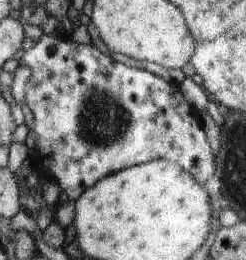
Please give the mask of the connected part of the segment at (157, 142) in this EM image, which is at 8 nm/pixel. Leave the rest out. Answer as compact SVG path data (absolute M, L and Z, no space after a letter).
M44 32L39 42L25 51L20 64L29 66L31 78L26 87L26 104L34 114L33 132L37 137L35 156L30 165L49 168L52 180L76 201L99 181L123 169L155 159L169 159L192 174L196 183L205 185L217 178L215 155L203 131L200 110L181 94L177 84L165 81L149 71L127 66L91 45L59 38Z

